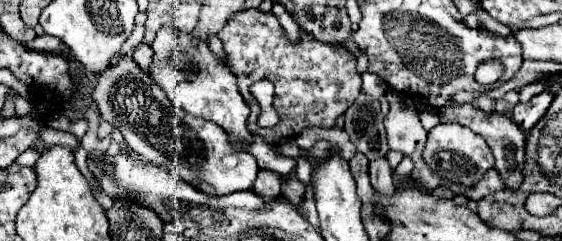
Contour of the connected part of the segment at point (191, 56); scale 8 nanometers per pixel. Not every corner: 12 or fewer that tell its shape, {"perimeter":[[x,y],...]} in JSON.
{"perimeter":[[163,27],[153,79],[173,105],[247,143],[259,169],[295,159],[247,129],[237,79],[193,35]]}

